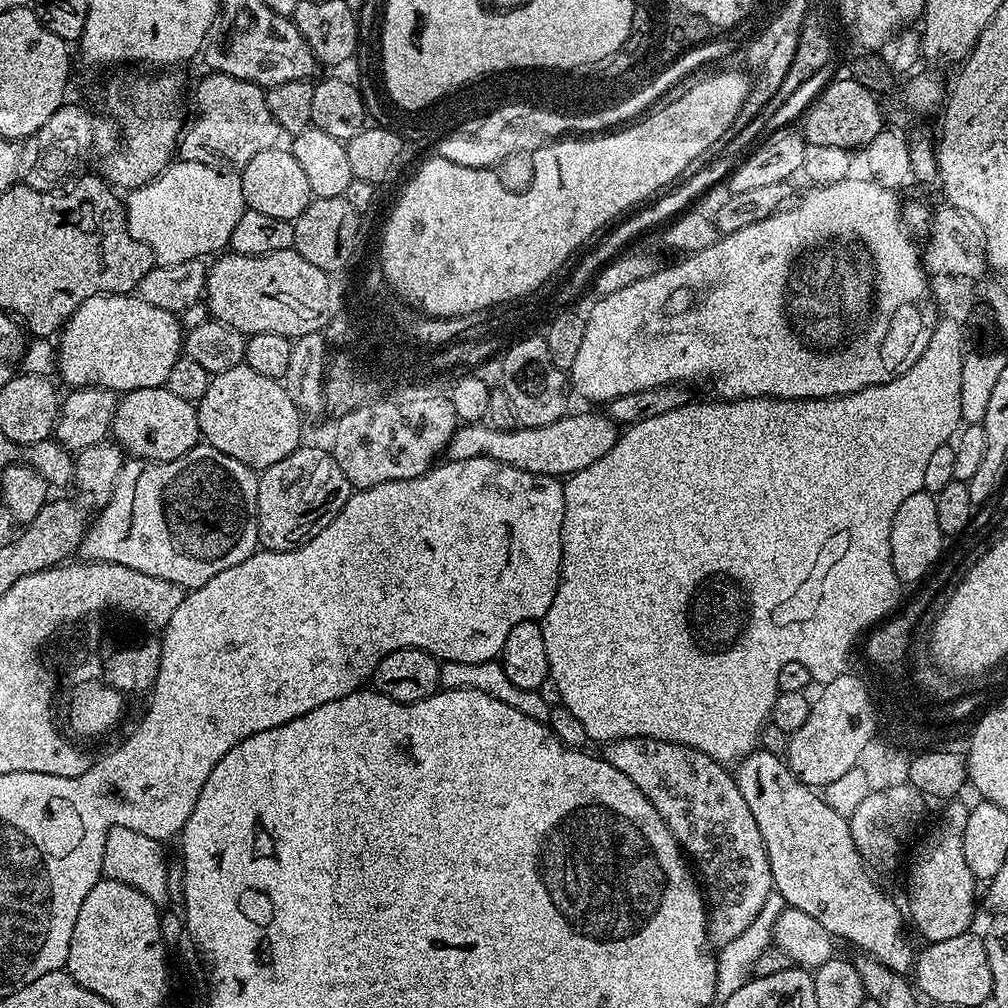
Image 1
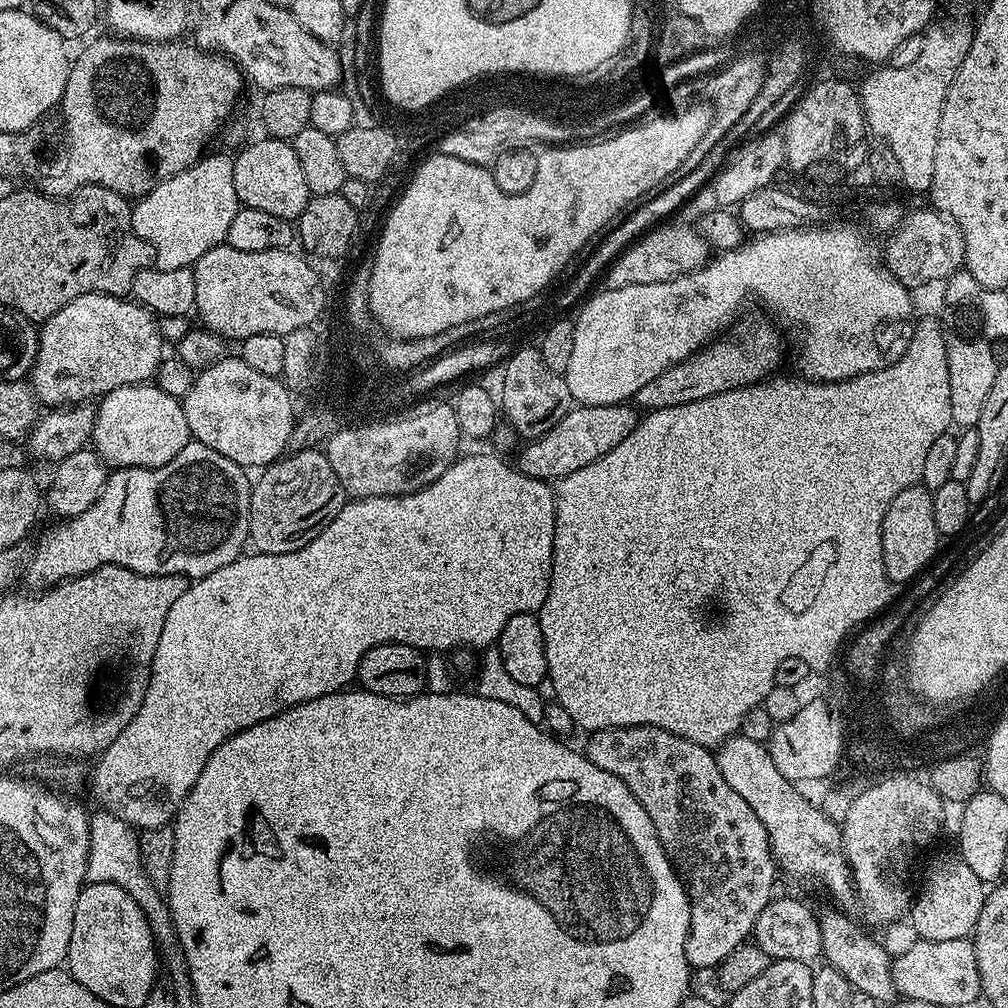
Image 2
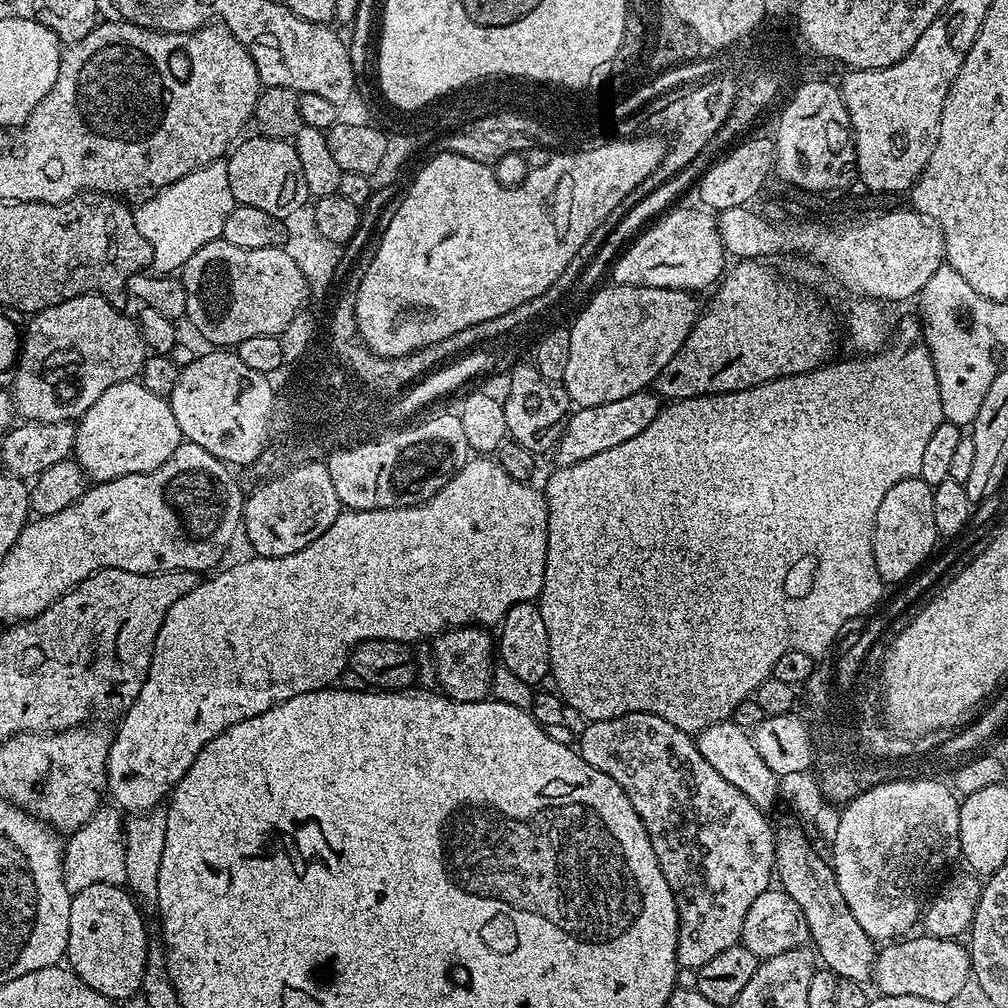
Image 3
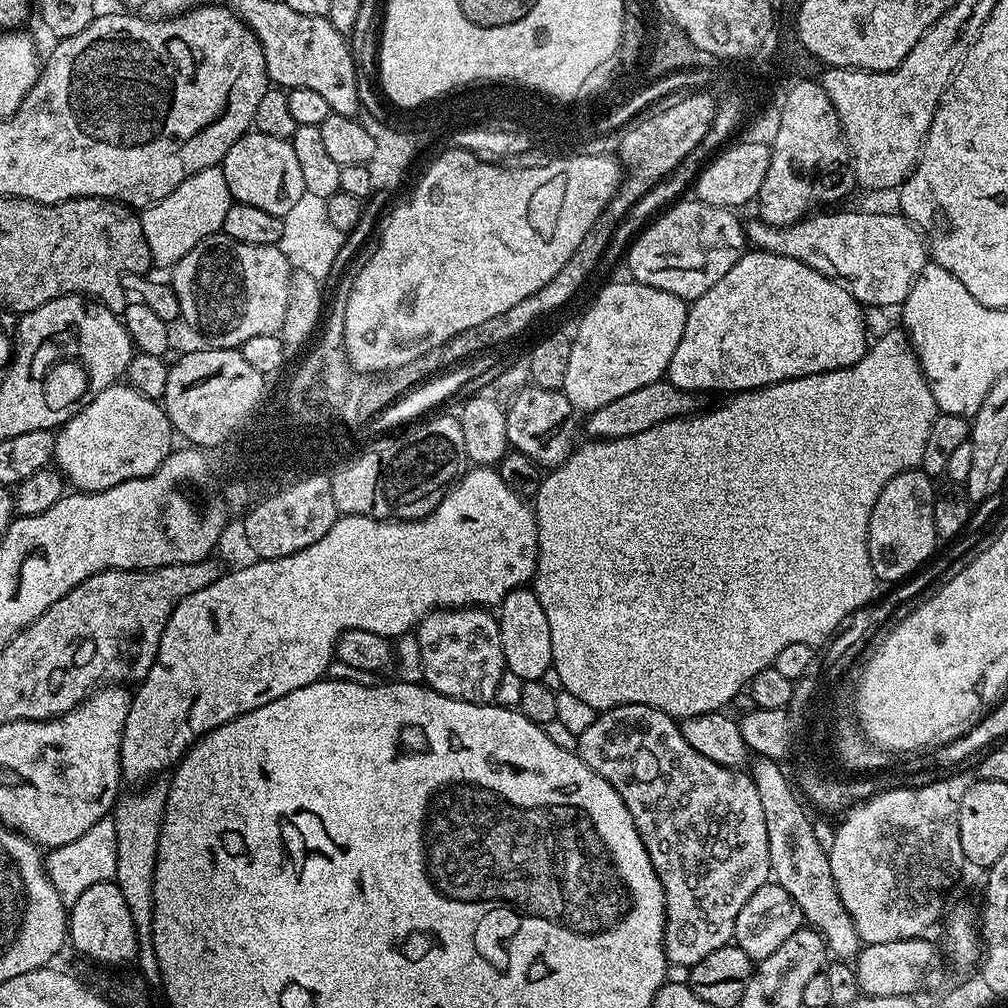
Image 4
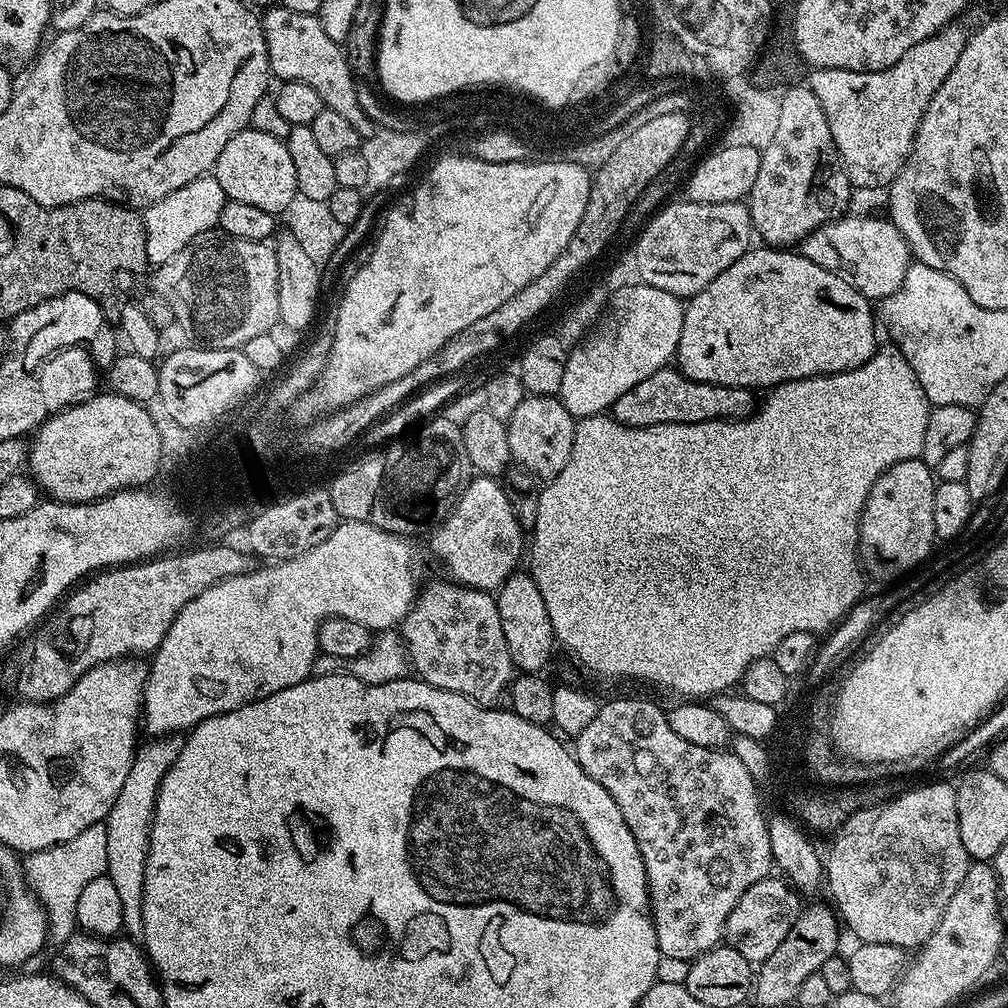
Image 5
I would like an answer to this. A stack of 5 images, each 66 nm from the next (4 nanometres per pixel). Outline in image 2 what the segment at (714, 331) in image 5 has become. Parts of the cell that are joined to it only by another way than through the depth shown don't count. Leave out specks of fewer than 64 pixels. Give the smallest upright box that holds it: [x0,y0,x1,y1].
[634,324,780,412]

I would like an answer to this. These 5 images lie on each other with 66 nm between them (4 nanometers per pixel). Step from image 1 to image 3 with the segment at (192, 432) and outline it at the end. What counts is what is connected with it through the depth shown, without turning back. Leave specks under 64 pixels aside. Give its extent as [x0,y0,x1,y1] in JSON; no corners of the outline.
[74,379,182,481]

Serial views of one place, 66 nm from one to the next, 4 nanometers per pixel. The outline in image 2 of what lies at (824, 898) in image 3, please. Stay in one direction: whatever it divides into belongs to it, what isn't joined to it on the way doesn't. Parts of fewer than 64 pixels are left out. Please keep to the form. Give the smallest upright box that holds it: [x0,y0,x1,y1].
[818,912,898,1002]

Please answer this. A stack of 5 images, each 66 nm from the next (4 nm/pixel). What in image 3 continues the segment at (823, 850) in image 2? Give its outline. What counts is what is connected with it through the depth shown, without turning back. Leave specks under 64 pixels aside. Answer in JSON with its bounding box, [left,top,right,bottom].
[695,718,780,814]

